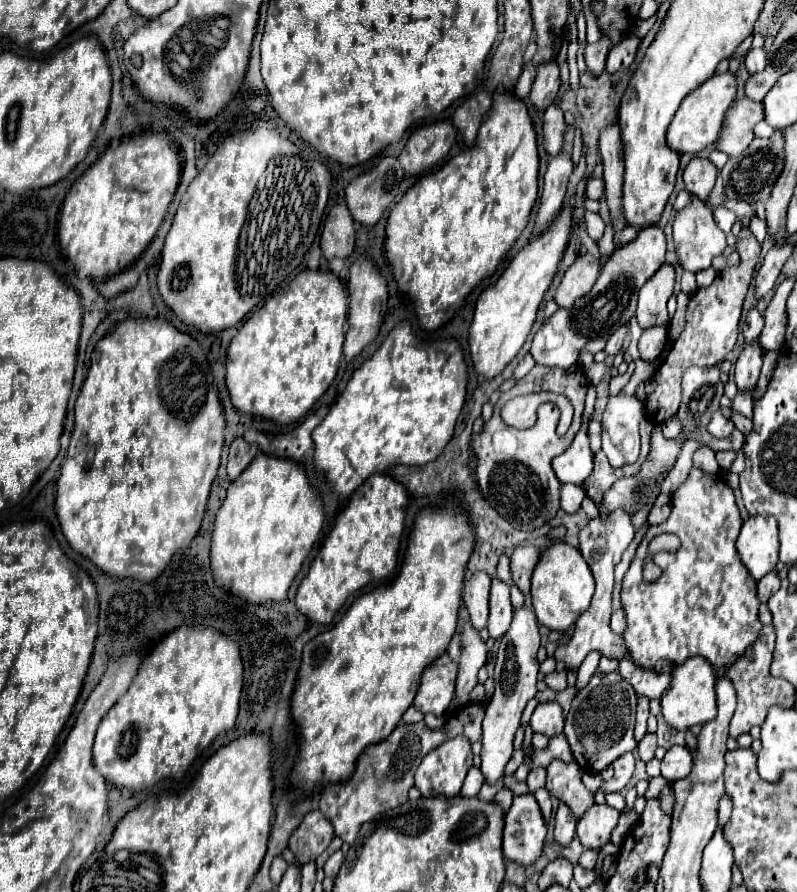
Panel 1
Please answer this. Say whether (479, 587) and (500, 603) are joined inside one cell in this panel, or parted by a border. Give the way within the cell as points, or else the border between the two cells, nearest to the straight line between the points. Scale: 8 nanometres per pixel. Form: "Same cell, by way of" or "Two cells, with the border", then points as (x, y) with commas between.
Two cells, with the border (487, 628), (490, 613), (489, 601), (492, 578)

